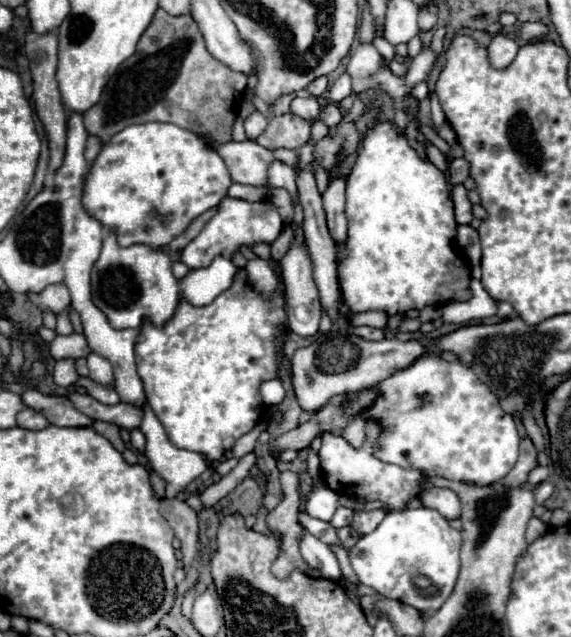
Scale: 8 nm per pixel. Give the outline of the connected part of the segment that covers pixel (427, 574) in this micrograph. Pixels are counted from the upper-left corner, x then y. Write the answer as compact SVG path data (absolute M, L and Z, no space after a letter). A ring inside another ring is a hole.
M409 508L403 512L389 512L385 520L371 534L361 536L359 542L351 548L349 560L361 584L375 588L379 594L387 598L413 606L427 618L427 616L433 616L453 592L455 578L459 574L459 550L461 550L461 532L451 528L447 518L437 514L437 510Z

